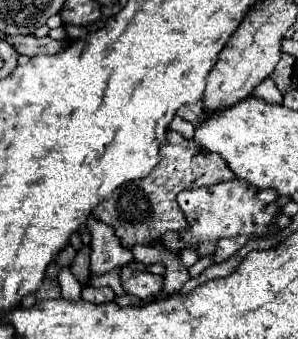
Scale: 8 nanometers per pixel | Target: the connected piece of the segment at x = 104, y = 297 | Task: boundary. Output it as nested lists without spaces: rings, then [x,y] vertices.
[[[83,286],[83,300],[91,304],[105,304],[113,302],[115,294],[111,288],[95,288],[95,286]]]

